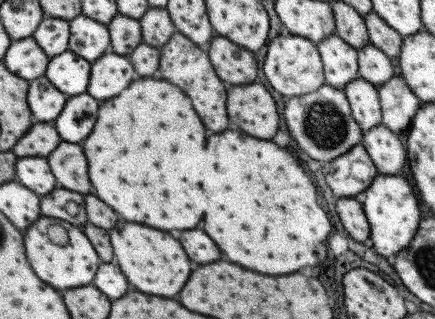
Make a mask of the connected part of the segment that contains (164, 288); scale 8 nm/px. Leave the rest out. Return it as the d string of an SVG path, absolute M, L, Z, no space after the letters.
M118 223L108 233L108 237L120 271L124 273L128 283L136 287L136 291L148 293L148 295L172 297L182 289L190 273L190 261L184 255L178 241L172 239L168 233L142 227L138 223Z

